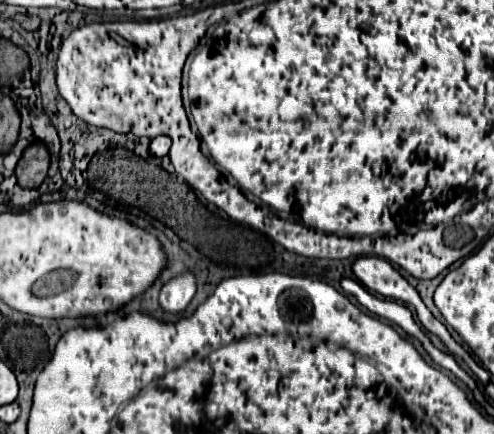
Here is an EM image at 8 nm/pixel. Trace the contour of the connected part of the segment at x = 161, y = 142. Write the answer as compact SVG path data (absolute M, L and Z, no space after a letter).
M157 136L151 140L151 154L157 158L163 158L169 154L171 148L171 138L169 136Z

